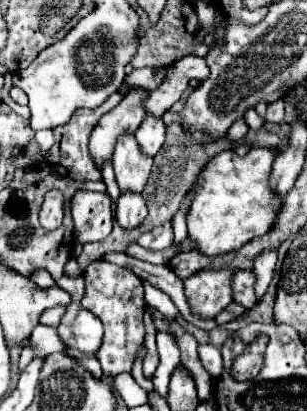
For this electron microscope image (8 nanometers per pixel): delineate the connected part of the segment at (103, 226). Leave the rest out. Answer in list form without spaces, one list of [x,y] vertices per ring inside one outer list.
[[[78,190],[72,200],[74,234],[80,244],[104,240],[112,232],[112,208],[108,194]]]

